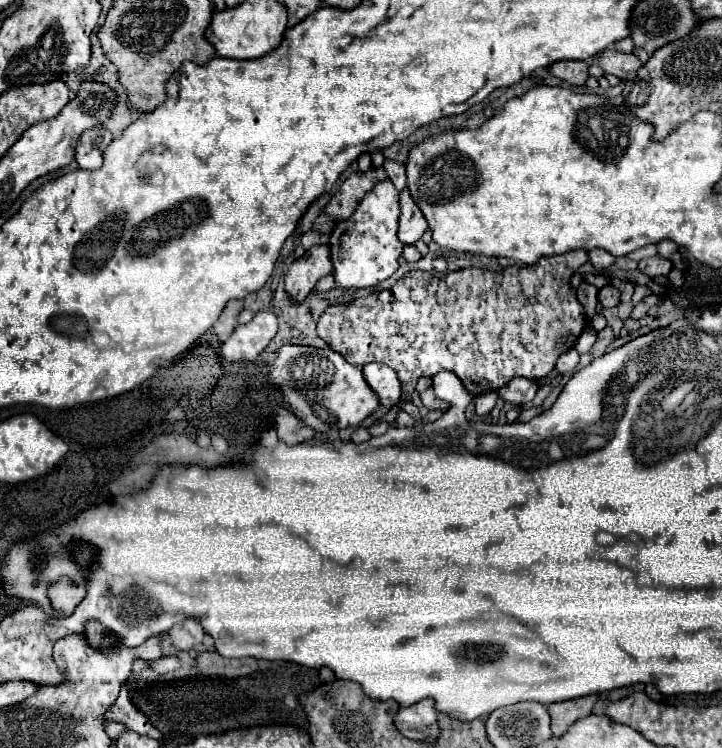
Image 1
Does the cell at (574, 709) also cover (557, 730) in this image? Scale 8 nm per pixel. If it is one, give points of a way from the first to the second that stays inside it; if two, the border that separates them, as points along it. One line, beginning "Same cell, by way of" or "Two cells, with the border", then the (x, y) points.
Same cell, by way of (564, 720)

